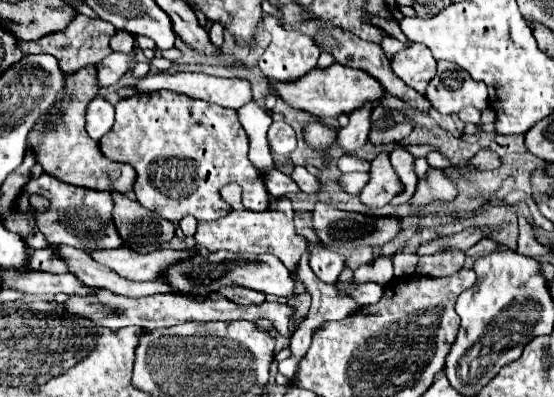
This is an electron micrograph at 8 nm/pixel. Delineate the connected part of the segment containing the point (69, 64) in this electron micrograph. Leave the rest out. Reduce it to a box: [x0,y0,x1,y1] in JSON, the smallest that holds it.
[20,16,116,74]

